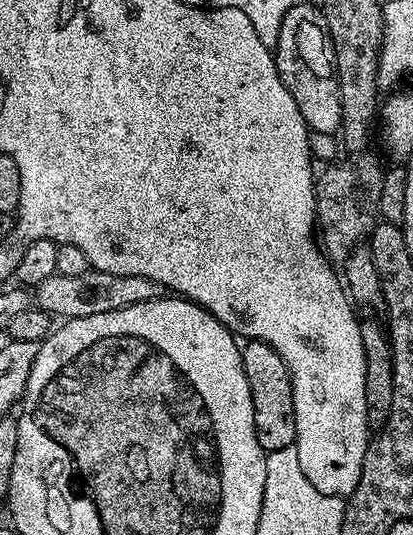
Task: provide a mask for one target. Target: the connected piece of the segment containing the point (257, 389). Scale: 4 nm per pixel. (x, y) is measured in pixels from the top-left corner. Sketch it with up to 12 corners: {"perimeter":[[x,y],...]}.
{"perimeter":[[241,345],[256,438],[267,454],[294,447],[296,406],[284,358]]}

